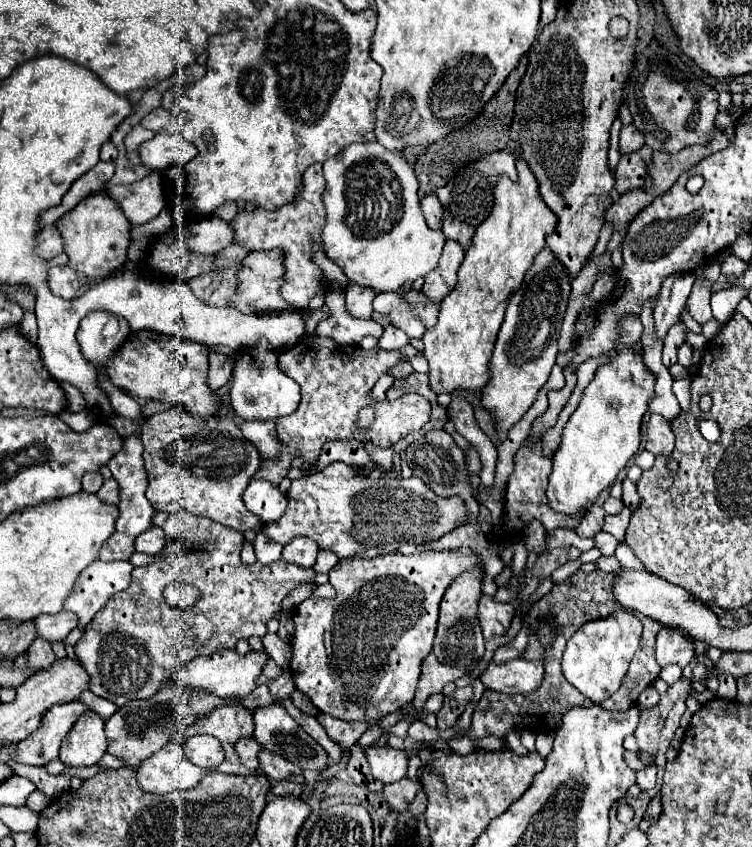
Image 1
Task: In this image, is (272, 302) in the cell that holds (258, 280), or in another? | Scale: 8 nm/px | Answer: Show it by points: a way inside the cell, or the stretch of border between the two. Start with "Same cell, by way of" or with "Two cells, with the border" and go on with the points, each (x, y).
Same cell, by way of (267, 299)

